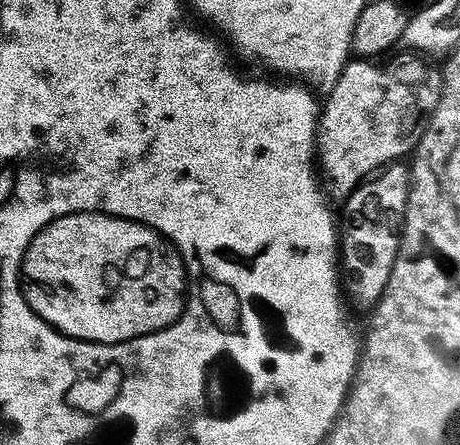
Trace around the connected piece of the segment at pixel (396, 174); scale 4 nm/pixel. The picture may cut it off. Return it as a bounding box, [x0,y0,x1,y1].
[340,161,410,308]

